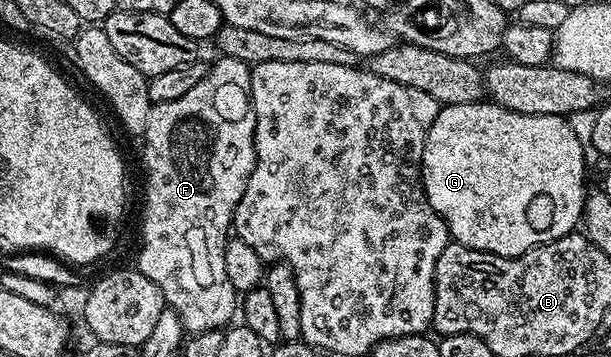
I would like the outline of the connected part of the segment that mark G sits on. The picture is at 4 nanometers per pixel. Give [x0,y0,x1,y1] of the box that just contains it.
[422,101,588,259]

